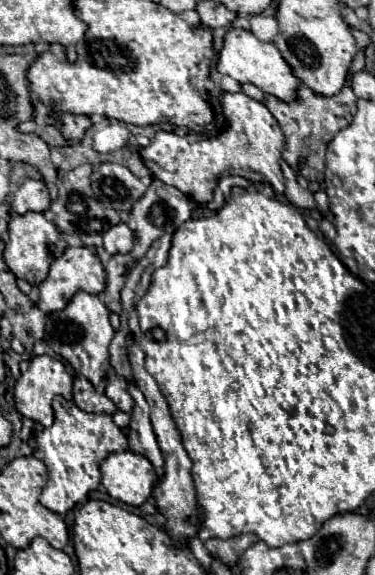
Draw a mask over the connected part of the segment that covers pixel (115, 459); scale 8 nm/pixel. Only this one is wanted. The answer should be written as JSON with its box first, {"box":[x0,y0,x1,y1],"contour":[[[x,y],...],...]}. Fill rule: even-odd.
{"box":[101,451,157,507],"contour":[[[131,451],[109,455],[101,463],[101,475],[107,493],[133,507],[151,499],[153,485],[157,481],[153,465],[143,455]]]}

